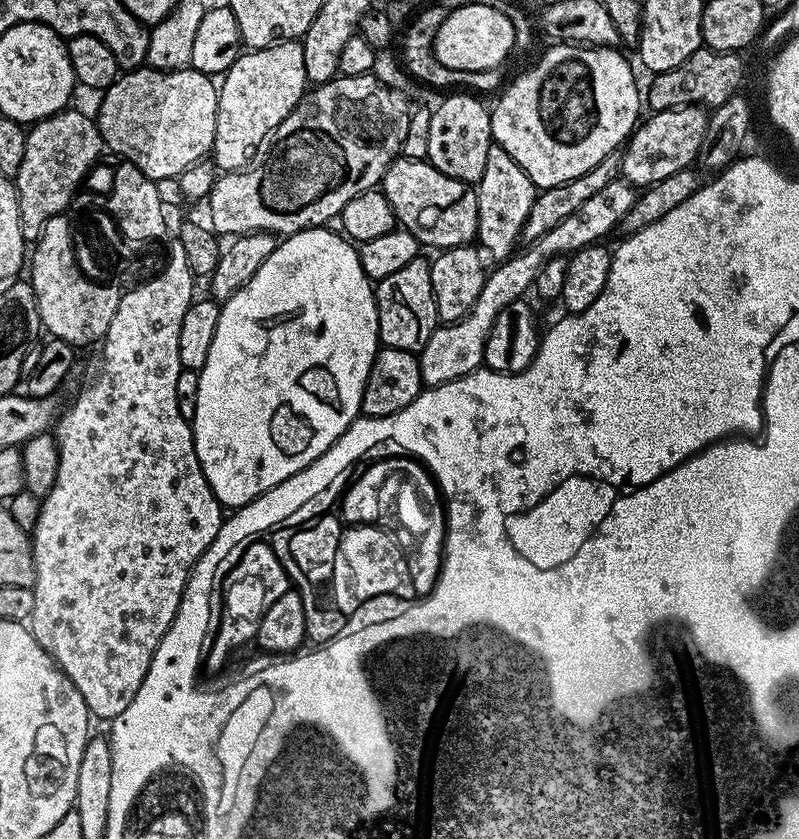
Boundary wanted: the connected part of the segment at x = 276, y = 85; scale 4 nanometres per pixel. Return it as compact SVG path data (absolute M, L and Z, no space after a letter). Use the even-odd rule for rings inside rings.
M299 39L281 40L269 48L253 48L241 54L218 84L216 133L211 151L215 167L221 173L247 168L272 131L296 109L308 83Z

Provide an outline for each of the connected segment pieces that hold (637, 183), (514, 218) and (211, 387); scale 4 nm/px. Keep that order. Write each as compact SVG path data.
M691 104L685 108L652 112L649 117L648 121L645 119L633 131L622 148L620 176L640 190L697 163L699 147L706 135L709 113L703 107Z
M493 142L486 154L486 170L482 170L482 178L475 185L475 190L478 198L476 240L489 257L493 256L493 261L503 262L513 255L517 247L538 189L530 182L526 170L522 170L522 166L518 166L518 162L514 162L514 158L510 158L510 154L506 154L500 144Z
M328 226L307 228L294 233L293 236L283 237L277 243L274 254L270 254L270 258L266 258L266 262L258 266L258 274L254 274L254 278L246 282L246 286L242 286L230 299L220 304L218 330L214 330L214 343L210 345L210 355L206 358L206 366L199 373L198 398L190 423L198 462L206 474L206 482L225 509L241 508L266 490L278 486L278 482L286 482L286 478L310 466L310 462L321 456L361 415L360 403L366 378L381 347L376 294L373 281L369 280L368 275L362 270L359 251L339 231L331 232L330 229Z

